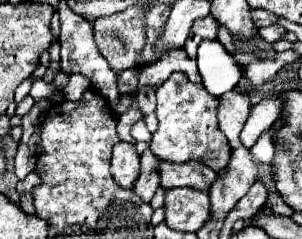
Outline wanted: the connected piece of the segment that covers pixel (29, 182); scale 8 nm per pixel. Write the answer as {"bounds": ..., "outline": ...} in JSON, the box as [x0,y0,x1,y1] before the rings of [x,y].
{"bounds":[17,172,41,214],"outline":[[[31,172],[25,180],[21,180],[19,184],[17,184],[17,192],[21,194],[21,202],[19,202],[19,206],[23,208],[23,212],[25,214],[35,214],[35,208],[31,206],[31,202],[33,202],[33,188],[37,186],[41,182],[41,178],[35,174],[35,172]]]}

